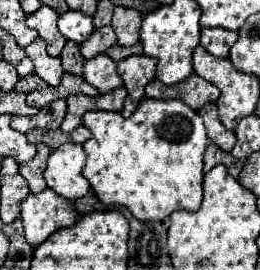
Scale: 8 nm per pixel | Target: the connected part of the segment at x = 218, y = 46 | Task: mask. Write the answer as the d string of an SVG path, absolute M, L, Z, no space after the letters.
M204 28L200 36L200 44L218 58L228 58L230 48L238 40L238 32L222 30L222 28Z

